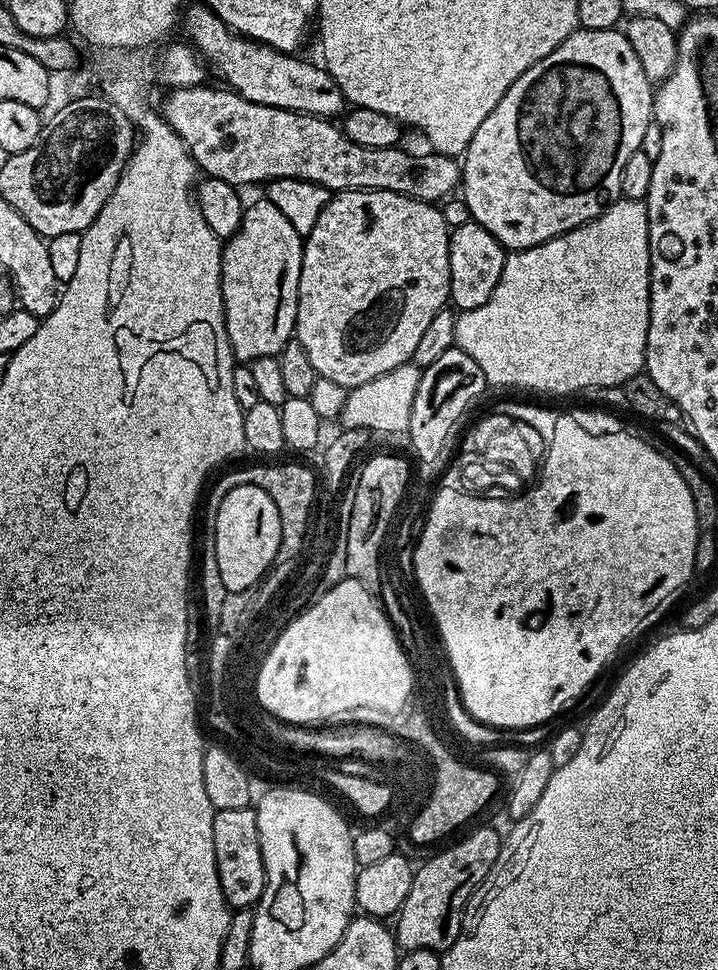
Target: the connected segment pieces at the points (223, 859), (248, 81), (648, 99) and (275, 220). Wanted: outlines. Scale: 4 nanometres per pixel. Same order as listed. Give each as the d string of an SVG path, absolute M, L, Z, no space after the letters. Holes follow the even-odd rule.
M255 807L216 812L214 818L214 858L218 882L229 909L252 908L262 898L266 886L266 870L262 846L258 838L258 818Z
M203 2L189 7L182 16L182 28L188 31L187 39L204 57L209 69L221 76L231 91L250 102L274 106L291 112L304 112L307 116L336 118L345 111L346 101L338 82L319 63L307 64L296 54L279 52L257 40L248 40L227 28ZM341 111L341 112L340 112ZM340 112L340 113L339 113Z
M580 28L572 32L562 46L558 46L546 58L534 62L523 72L502 94L502 102L486 114L486 122L474 130L474 138L470 138L468 149L465 150L462 157L462 199L470 210L472 220L481 224L506 250L515 250L518 248L529 248L538 246L555 236L566 234L583 224L589 224L594 218L603 214L605 208L610 204L616 203L621 199L622 190L622 170L626 166L626 161L630 154L640 151L642 134L646 134L646 126L654 122L654 86L646 78L642 70L642 62L638 62L638 54L634 54L634 46L630 46L627 35L616 28L607 28L606 30L586 30Z
M260 198L244 209L240 230L223 245L222 302L226 318L226 334L230 338L232 355L240 362L251 362L267 356L277 357L293 339L298 310L298 278L302 270L304 241L290 226L286 214L266 198Z

